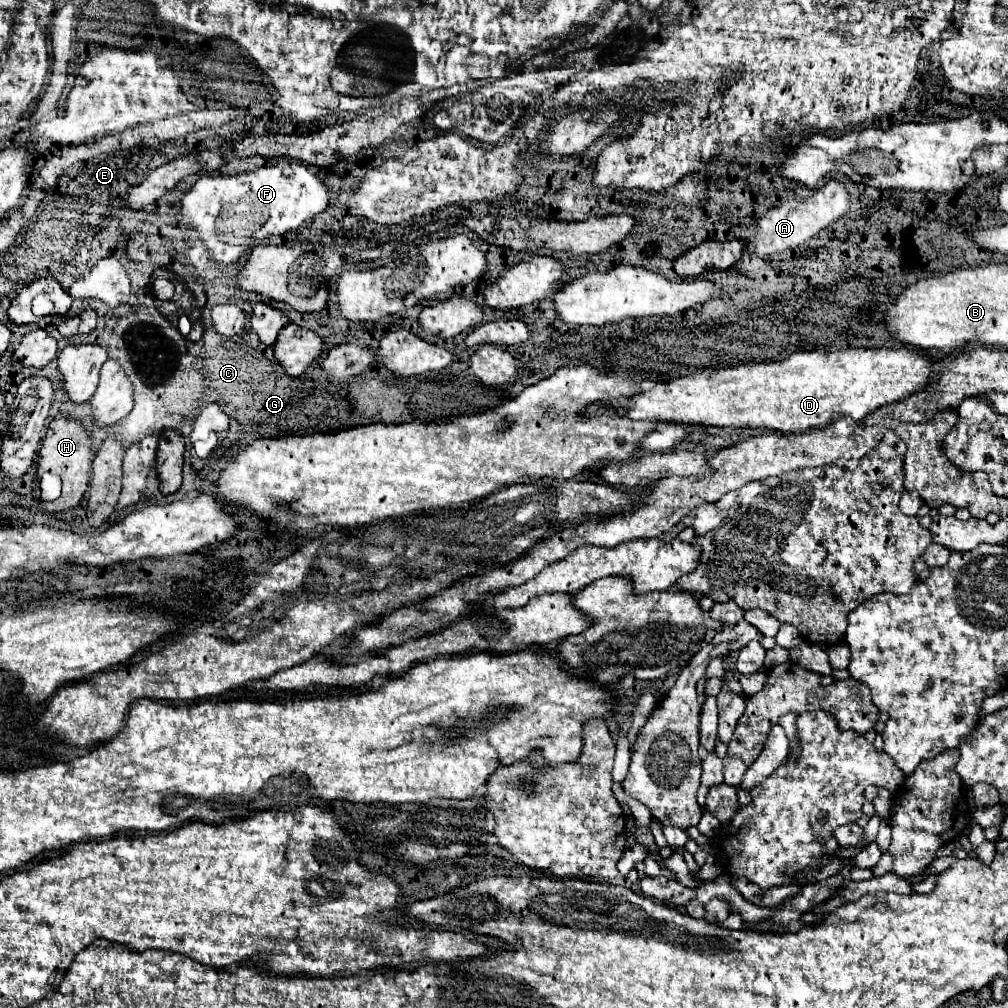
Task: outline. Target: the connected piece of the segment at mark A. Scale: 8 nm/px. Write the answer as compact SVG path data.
M830 179L812 197L806 197L802 201L786 201L782 205L770 209L756 223L756 247L754 247L754 253L760 255L760 257L766 257L766 255L772 255L772 253L782 253L786 249L800 247L804 241L808 241L810 237L818 235L822 229L830 227L840 217L844 217L846 211L850 209L850 203L852 203L852 199L850 199L850 193L846 191L846 187L840 181Z

